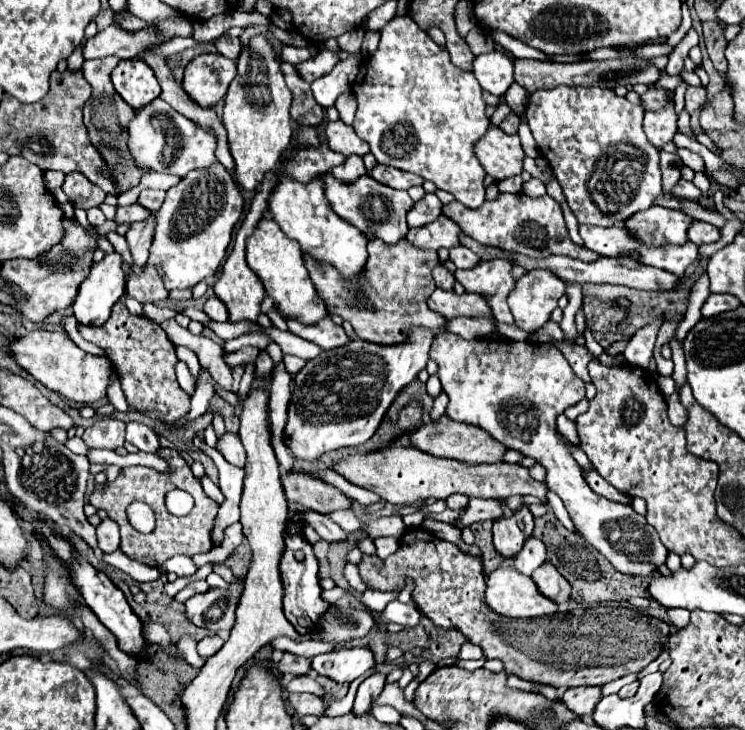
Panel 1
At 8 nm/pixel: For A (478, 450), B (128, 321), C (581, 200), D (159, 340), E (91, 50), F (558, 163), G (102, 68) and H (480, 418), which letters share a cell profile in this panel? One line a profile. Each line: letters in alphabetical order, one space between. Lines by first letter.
A
B D
C F
E
G
H

